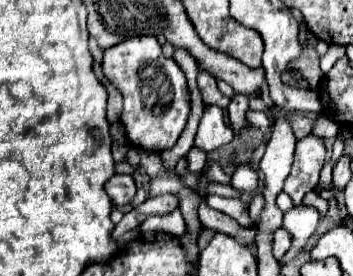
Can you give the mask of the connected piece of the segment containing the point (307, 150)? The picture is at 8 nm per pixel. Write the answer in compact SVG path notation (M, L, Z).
M314 134L304 136L302 140L296 142L294 164L290 176L284 182L284 192L290 194L294 204L302 202L304 194L316 188L320 170L324 166L324 156L326 156L324 142Z

